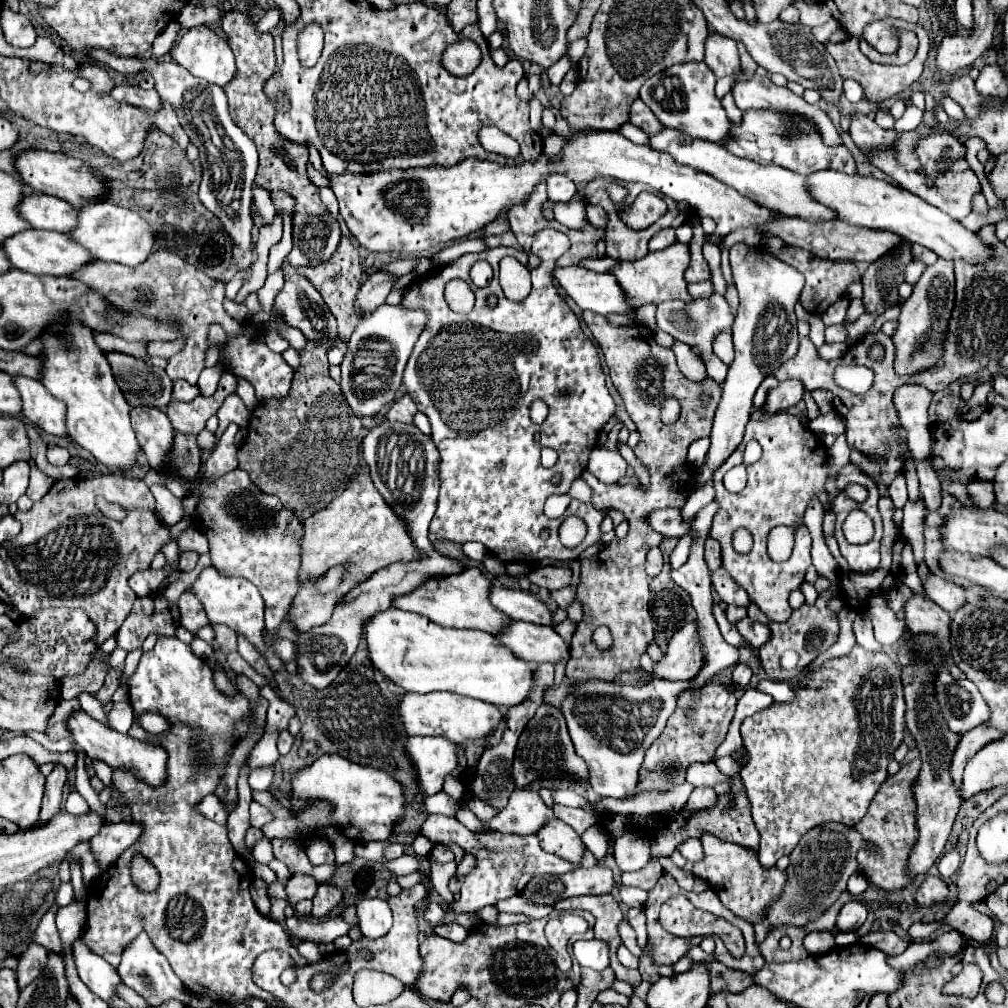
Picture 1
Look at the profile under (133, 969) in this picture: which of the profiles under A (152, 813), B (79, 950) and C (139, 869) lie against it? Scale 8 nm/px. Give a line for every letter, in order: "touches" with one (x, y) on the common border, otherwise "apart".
A: touches (158, 952)
B: touches (119, 975)
C: apart

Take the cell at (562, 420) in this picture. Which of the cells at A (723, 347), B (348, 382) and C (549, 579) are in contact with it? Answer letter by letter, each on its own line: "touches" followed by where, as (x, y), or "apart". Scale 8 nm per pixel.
A: apart
B: touches (416, 339)
C: touches (545, 560)

